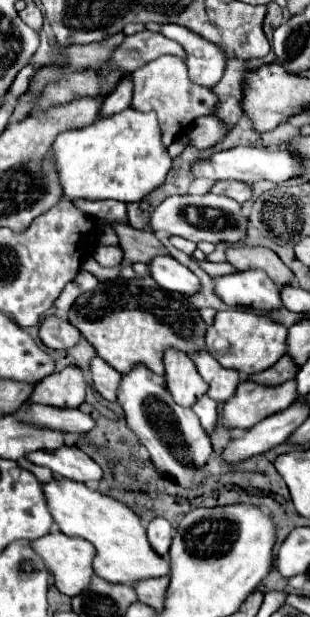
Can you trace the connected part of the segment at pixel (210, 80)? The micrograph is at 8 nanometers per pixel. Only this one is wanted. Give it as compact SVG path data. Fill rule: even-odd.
M161 25L161 33L165 37L177 39L185 47L185 63L191 83L213 87L221 79L225 69L225 53L221 49L181 25Z

